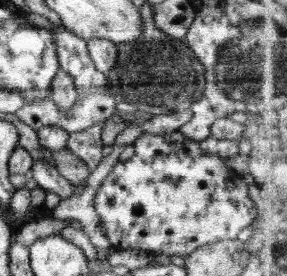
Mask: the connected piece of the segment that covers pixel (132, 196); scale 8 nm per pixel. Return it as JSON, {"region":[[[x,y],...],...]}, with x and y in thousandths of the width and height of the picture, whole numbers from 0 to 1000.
{"region":[[[491,489],[463,525],[470,558],[443,583],[404,594],[331,707],[331,761],[387,895],[648,931],[728,880],[812,873],[850,855],[895,859],[899,779],[920,743],[906,678],[798,620],[777,572],[714,554],[693,514],[669,504],[652,504],[645,525],[638,504],[631,518],[603,518],[557,489]]]}

